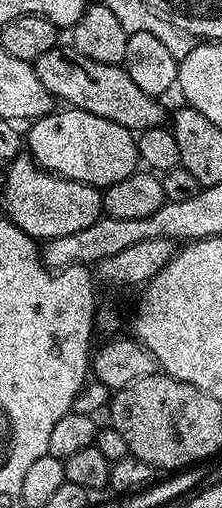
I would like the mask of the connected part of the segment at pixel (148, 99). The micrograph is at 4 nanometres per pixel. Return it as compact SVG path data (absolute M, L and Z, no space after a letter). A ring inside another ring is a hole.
M59 46L48 50L32 63L36 78L40 78L40 86L44 86L44 90L48 90L55 101L63 105L79 108L100 118L108 118L131 130L156 128L163 123L159 101L140 90L125 67L92 62L92 58L84 58L84 54L77 52L73 46Z

